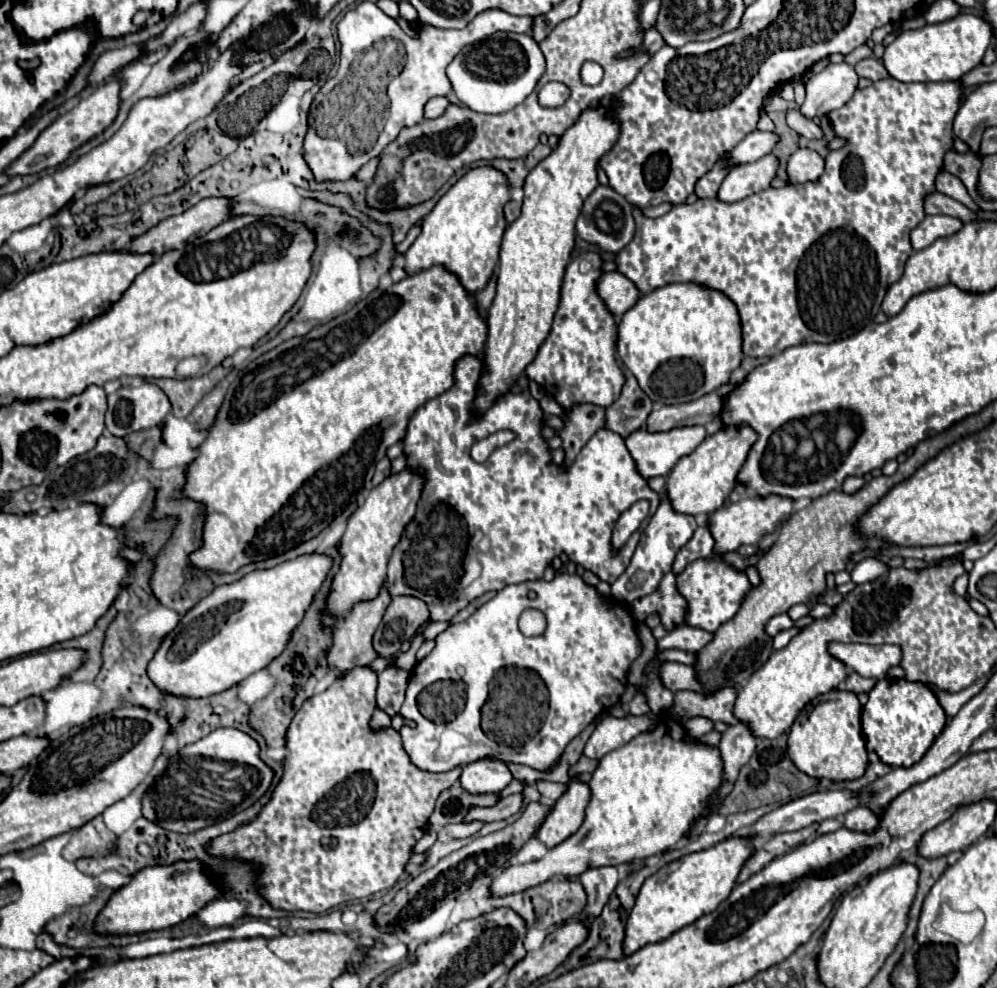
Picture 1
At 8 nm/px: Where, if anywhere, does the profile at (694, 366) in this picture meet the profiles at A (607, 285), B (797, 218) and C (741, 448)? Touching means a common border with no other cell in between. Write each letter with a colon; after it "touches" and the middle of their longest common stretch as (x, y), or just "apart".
A: touches (630, 307)
B: touches (713, 289)
C: apart

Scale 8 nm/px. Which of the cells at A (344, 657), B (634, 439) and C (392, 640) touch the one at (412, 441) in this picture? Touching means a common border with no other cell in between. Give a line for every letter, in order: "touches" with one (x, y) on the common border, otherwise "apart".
A: touches (388, 590)
B: touches (633, 460)
C: touches (420, 600)

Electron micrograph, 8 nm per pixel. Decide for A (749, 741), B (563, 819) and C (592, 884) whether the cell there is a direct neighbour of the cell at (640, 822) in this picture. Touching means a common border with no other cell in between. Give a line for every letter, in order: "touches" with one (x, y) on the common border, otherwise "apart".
A: touches (723, 776)
B: touches (583, 819)
C: touches (596, 867)

